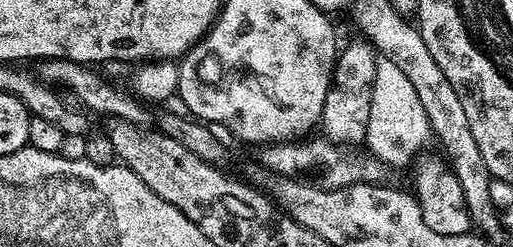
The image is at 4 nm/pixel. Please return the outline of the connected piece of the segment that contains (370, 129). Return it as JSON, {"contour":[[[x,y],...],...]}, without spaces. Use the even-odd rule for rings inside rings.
{"contour":[[[384,59],[377,63],[370,115],[364,118],[364,122],[363,141],[368,152],[389,167],[407,164],[409,157],[415,156],[424,147],[425,140],[431,137],[427,111],[423,111],[423,103],[419,103],[419,95],[415,95],[411,79],[407,79],[407,75],[403,75],[395,63]]]}

